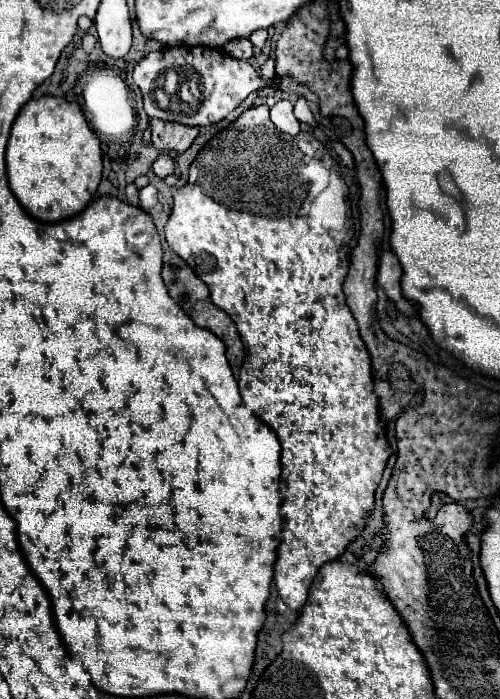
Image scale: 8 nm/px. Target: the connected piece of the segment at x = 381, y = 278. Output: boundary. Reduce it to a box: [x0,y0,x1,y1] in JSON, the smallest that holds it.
[377,252,417,316]

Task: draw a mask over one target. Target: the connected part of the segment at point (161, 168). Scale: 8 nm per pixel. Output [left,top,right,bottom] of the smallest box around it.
[153,154,175,178]

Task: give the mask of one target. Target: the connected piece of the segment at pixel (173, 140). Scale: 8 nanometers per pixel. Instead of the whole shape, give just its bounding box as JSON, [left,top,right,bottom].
[151,118,197,152]

